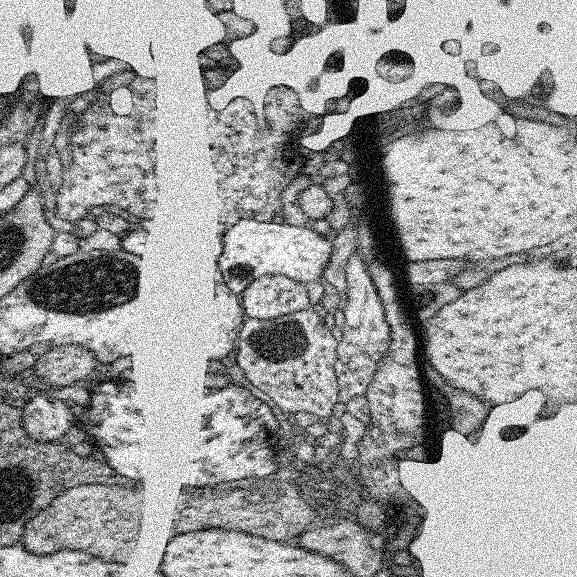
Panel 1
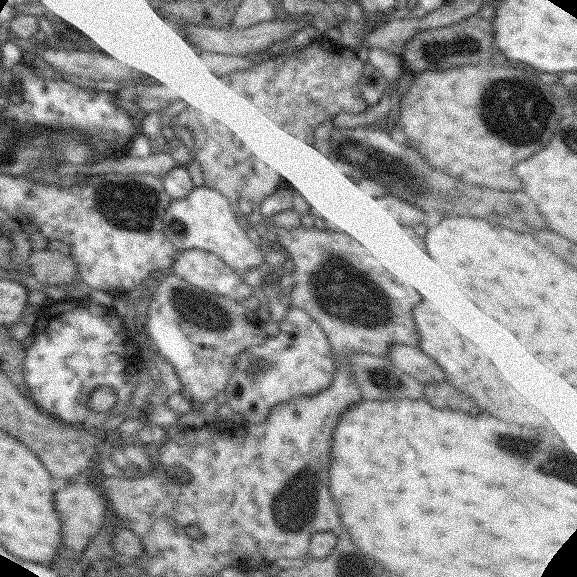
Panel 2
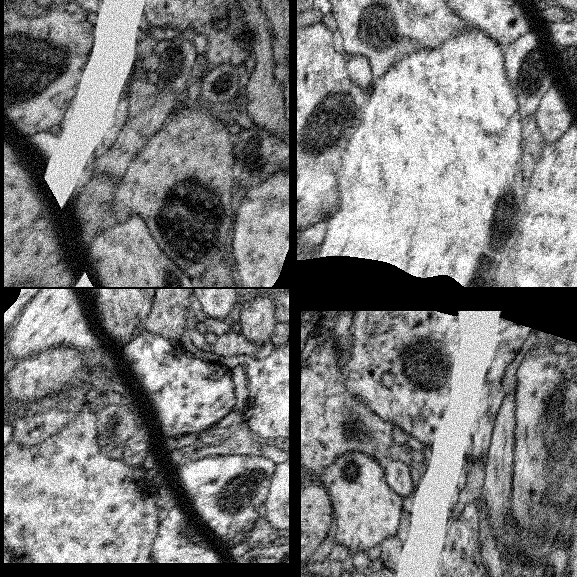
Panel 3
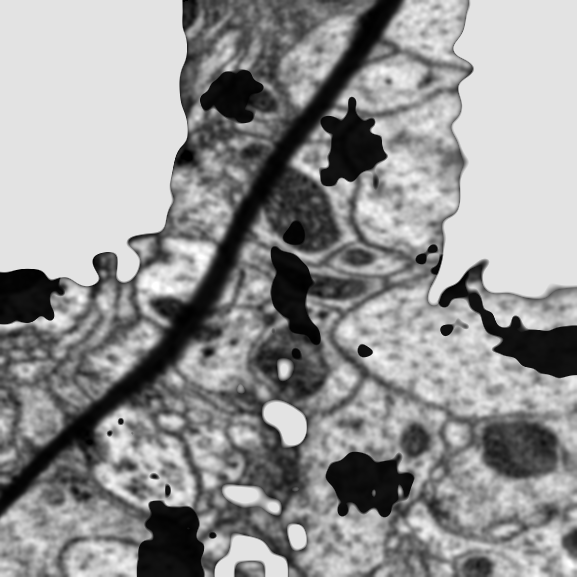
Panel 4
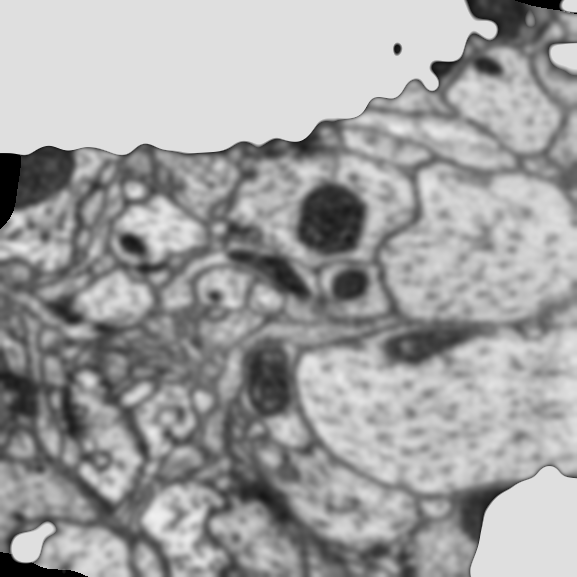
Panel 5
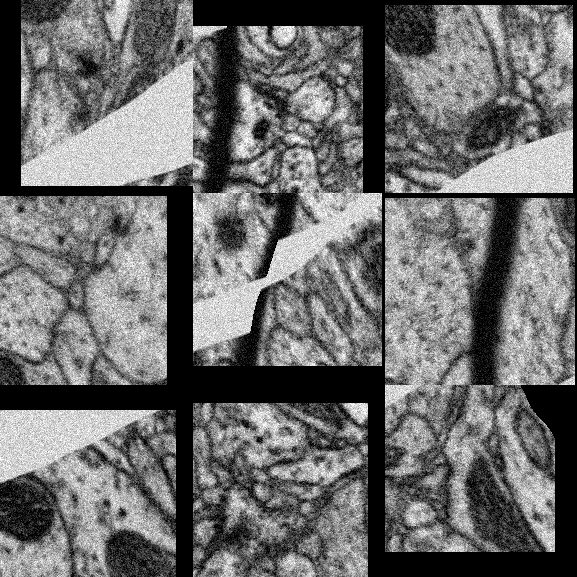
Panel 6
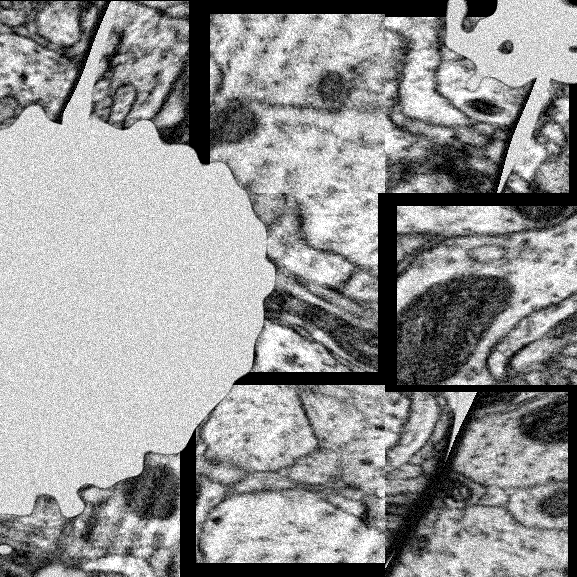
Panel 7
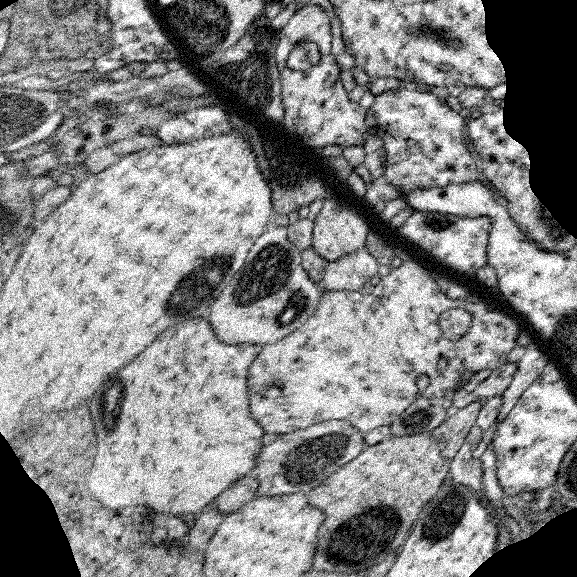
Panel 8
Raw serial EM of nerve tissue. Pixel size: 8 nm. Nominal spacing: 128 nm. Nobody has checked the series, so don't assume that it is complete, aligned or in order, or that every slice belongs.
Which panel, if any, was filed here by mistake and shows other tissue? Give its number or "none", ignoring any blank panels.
none

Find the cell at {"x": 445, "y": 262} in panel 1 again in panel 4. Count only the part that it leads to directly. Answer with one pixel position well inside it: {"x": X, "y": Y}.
{"x": 365, "y": 260}

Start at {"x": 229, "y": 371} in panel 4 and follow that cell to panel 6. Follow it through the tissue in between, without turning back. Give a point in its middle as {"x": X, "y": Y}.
{"x": 328, "y": 330}

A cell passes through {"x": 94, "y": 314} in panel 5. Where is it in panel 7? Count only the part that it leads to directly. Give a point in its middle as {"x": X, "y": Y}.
{"x": 528, "y": 157}

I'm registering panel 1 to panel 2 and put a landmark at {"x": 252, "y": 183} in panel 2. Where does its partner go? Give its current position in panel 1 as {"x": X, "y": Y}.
{"x": 254, "y": 188}

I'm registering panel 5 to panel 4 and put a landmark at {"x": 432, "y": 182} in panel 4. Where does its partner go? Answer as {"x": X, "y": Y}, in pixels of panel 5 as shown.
{"x": 488, "y": 238}

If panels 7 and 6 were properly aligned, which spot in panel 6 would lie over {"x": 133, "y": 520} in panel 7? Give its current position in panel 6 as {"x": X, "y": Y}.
{"x": 72, "y": 5}

